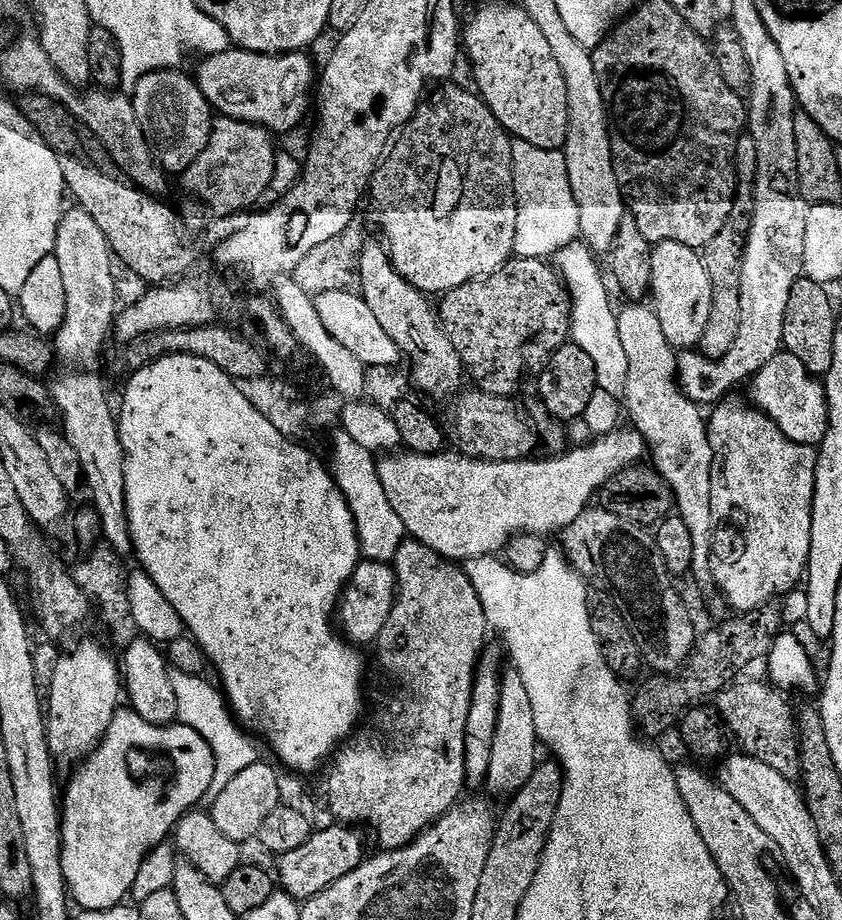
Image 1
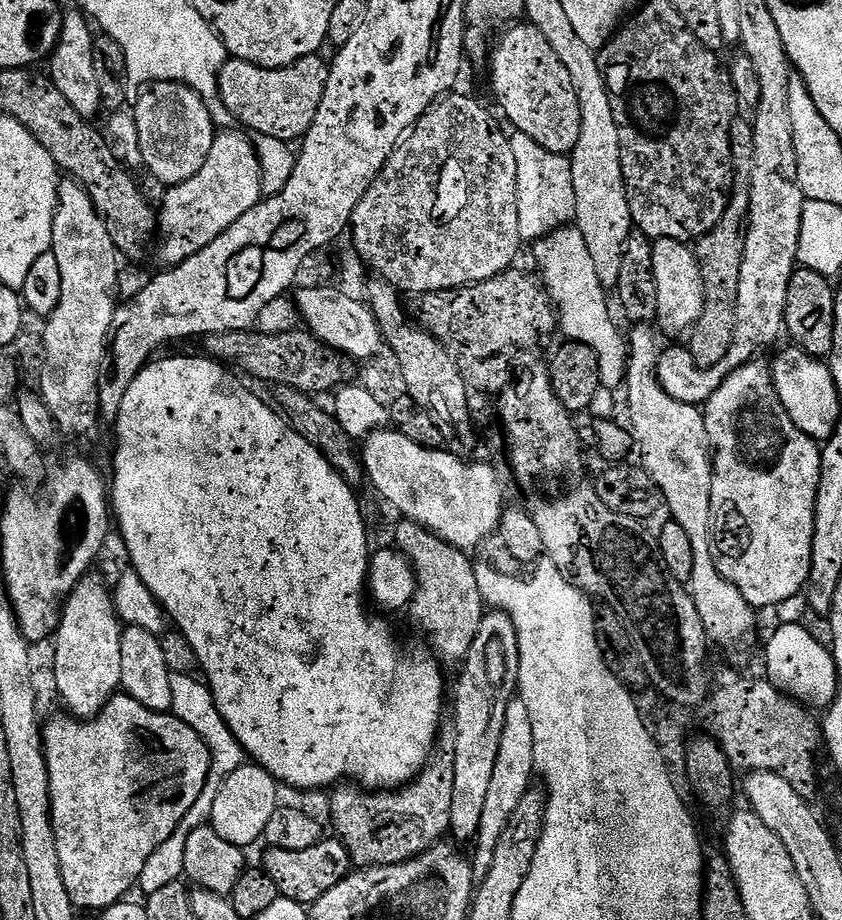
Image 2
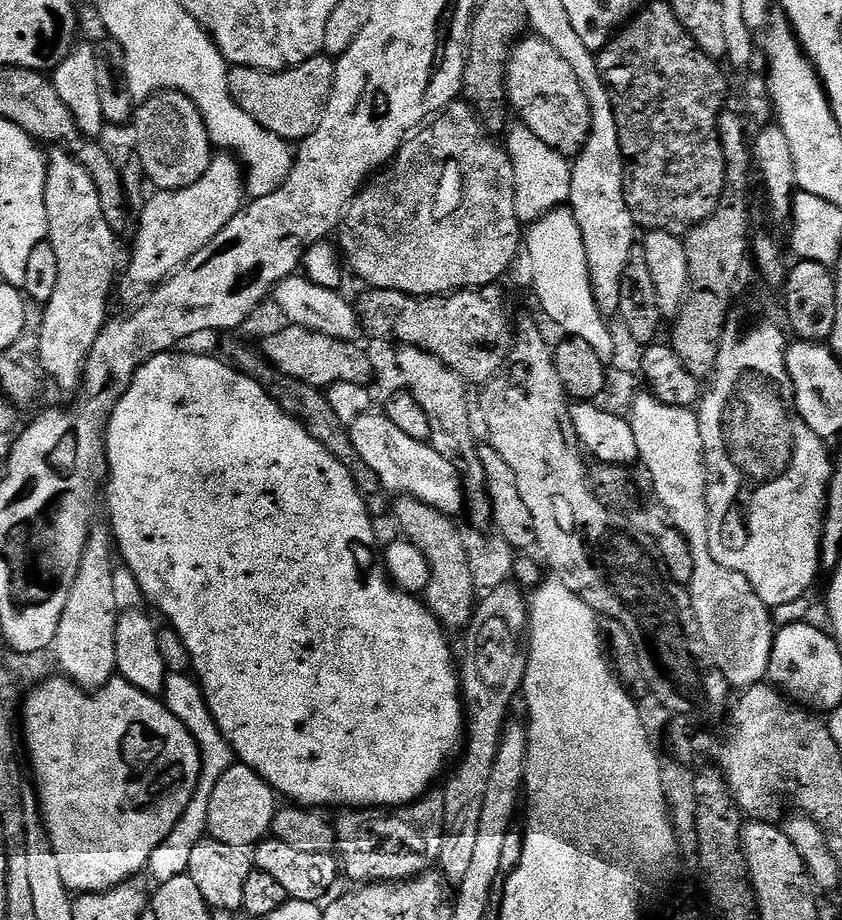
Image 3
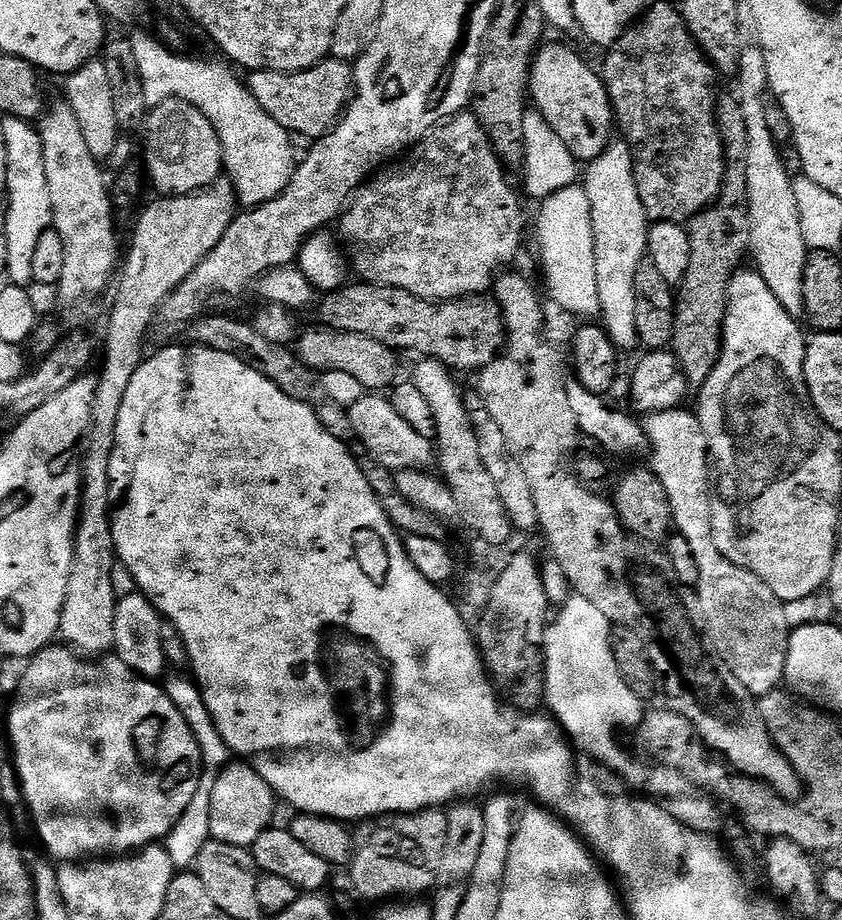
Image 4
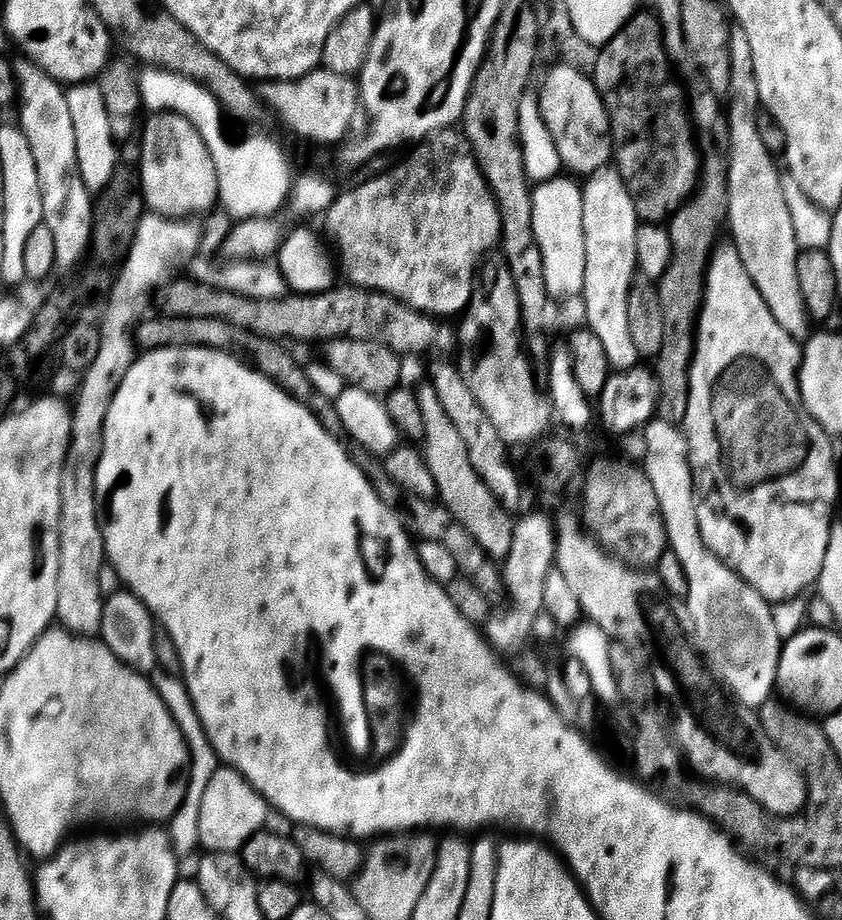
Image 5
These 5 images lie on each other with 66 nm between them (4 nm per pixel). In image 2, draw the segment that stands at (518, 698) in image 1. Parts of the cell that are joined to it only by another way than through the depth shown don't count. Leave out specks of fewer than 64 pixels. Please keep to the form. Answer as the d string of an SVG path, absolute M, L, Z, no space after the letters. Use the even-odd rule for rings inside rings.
M513 698L510 706L506 706L506 726L502 726L498 762L494 762L494 774L490 777L490 787L482 809L482 822L476 831L476 854L470 858L473 881L479 882L486 878L486 870L490 870L490 862L494 862L494 846L498 846L498 838L502 838L502 830L506 830L506 822L510 822L518 802L522 802L528 789L533 787L535 770L534 730L530 726L530 710L526 710L526 702Z

